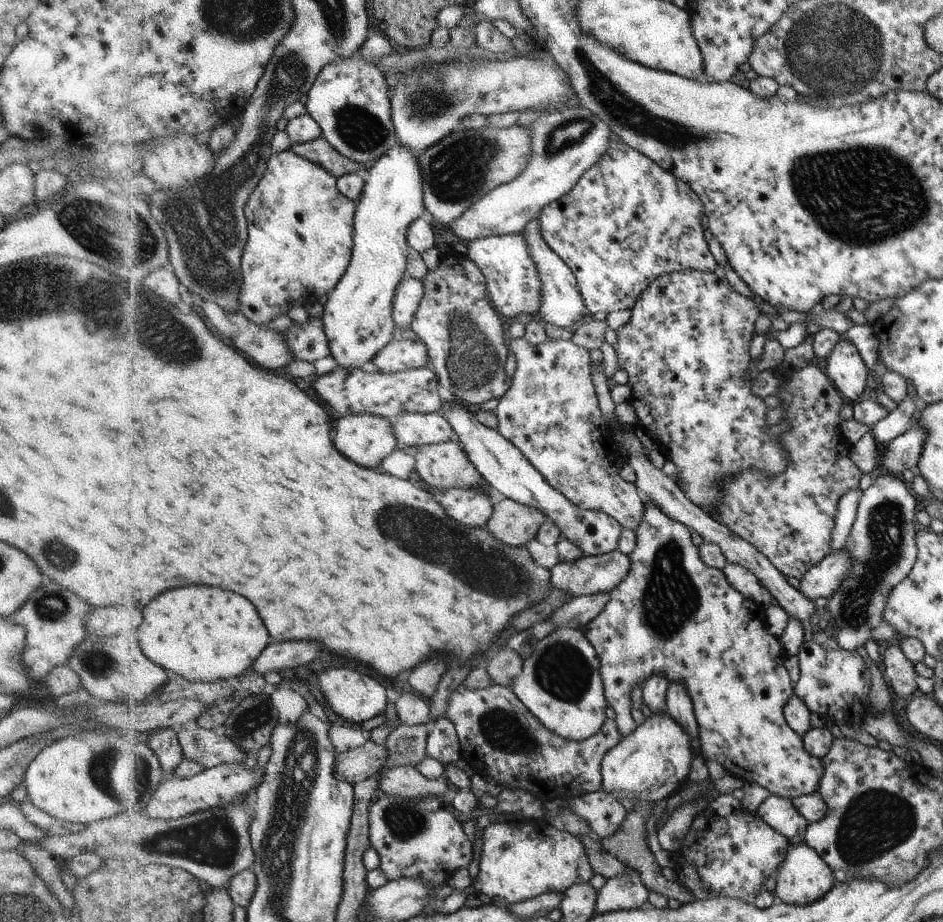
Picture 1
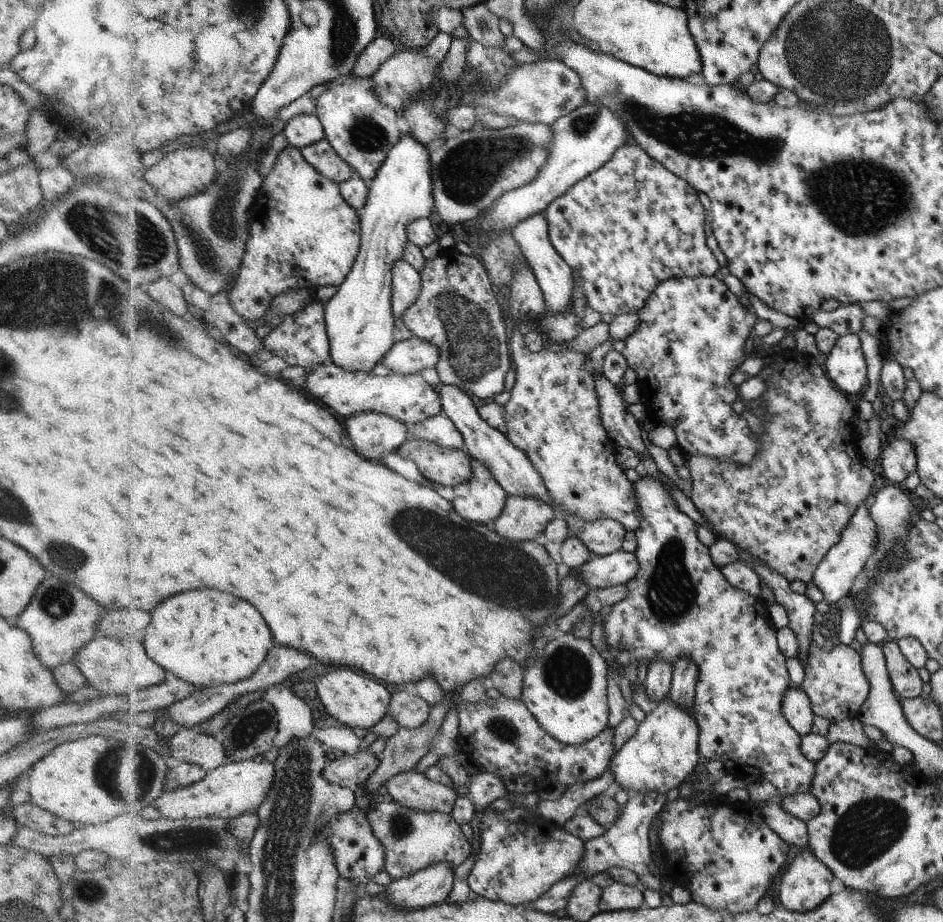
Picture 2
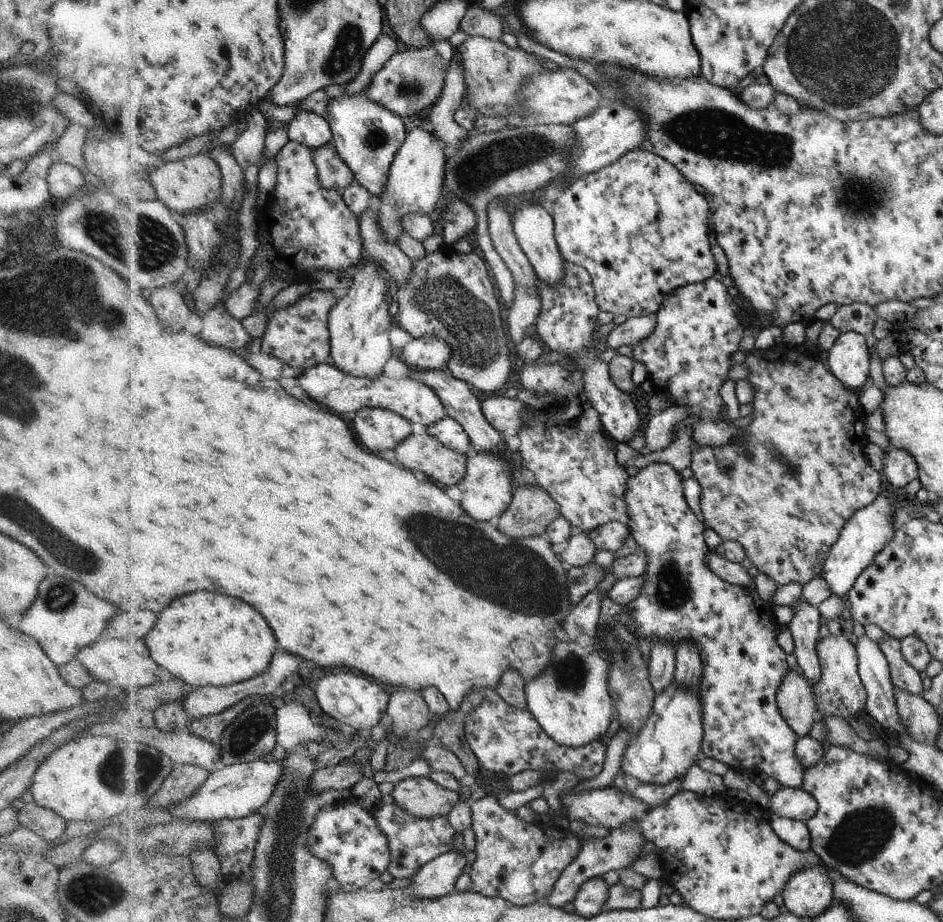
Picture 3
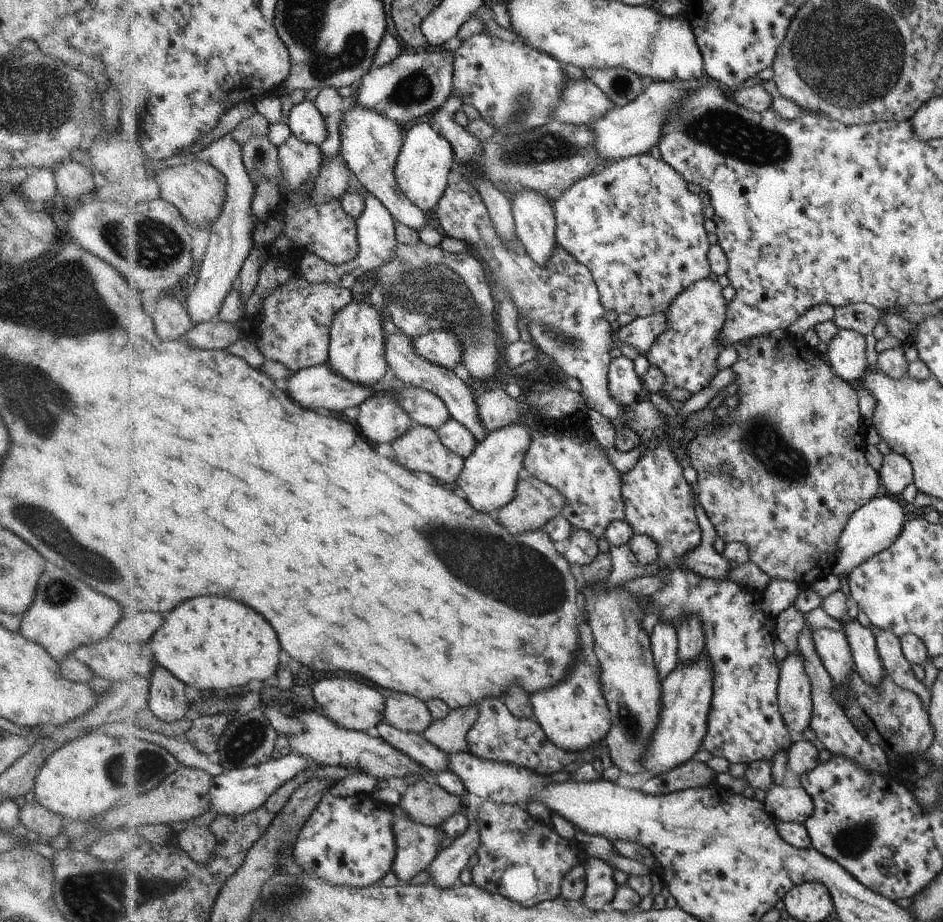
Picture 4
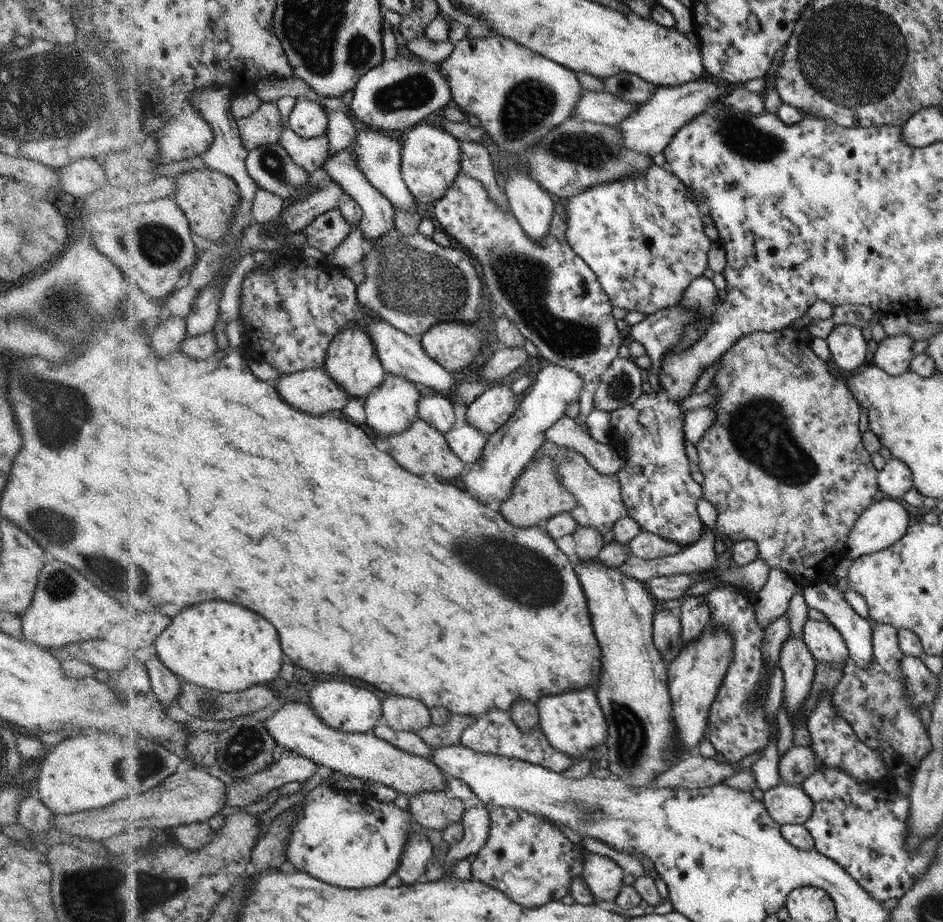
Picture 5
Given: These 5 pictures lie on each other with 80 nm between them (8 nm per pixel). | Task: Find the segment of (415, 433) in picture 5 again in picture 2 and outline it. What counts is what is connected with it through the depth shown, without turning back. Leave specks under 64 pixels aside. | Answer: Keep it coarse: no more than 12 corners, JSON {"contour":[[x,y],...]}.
{"contour":[[408,438],[401,451],[432,483],[473,479],[464,449]]}

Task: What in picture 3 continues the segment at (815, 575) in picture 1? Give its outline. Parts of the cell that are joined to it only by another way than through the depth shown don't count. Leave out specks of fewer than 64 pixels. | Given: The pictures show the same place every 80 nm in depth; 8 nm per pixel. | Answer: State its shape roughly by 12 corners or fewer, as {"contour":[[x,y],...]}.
{"contour":[[878,496],[848,520],[823,568],[844,596],[893,539],[893,505]]}

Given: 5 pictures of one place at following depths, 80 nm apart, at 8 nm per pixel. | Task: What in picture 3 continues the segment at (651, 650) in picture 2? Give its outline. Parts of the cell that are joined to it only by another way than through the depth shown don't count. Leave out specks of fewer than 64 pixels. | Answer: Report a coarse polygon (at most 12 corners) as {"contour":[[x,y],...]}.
{"contour":[[668,463],[629,476],[637,638],[703,660],[702,752],[800,787],[772,604],[705,563]]}

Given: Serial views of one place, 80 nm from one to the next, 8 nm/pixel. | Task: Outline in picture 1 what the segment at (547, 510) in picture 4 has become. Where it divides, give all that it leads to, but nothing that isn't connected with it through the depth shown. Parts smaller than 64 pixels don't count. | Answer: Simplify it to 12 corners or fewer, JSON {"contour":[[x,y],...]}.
{"contour":[[506,499],[493,505],[486,528],[496,540],[523,547],[546,516]]}

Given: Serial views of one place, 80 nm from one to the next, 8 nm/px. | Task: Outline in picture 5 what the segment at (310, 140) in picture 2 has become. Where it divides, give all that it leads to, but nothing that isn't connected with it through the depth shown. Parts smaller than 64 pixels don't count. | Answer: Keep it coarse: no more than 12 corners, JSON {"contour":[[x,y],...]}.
{"contour":[[298,100],[289,121],[304,138],[329,132],[320,101]]}

